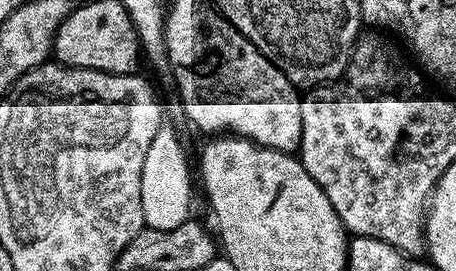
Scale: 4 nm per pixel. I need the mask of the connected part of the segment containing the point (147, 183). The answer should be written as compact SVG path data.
M169 125L162 126L159 133L155 135L155 141L151 143L151 149L147 149L147 157L143 161L143 181L141 182L141 192L143 193L143 217L145 218L145 227L154 227L155 229L175 229L179 225L183 225L186 219L190 218L189 202L193 199L193 183L195 187L195 179L189 176L189 159L185 156L185 147L181 144L181 139L175 132L169 128Z

